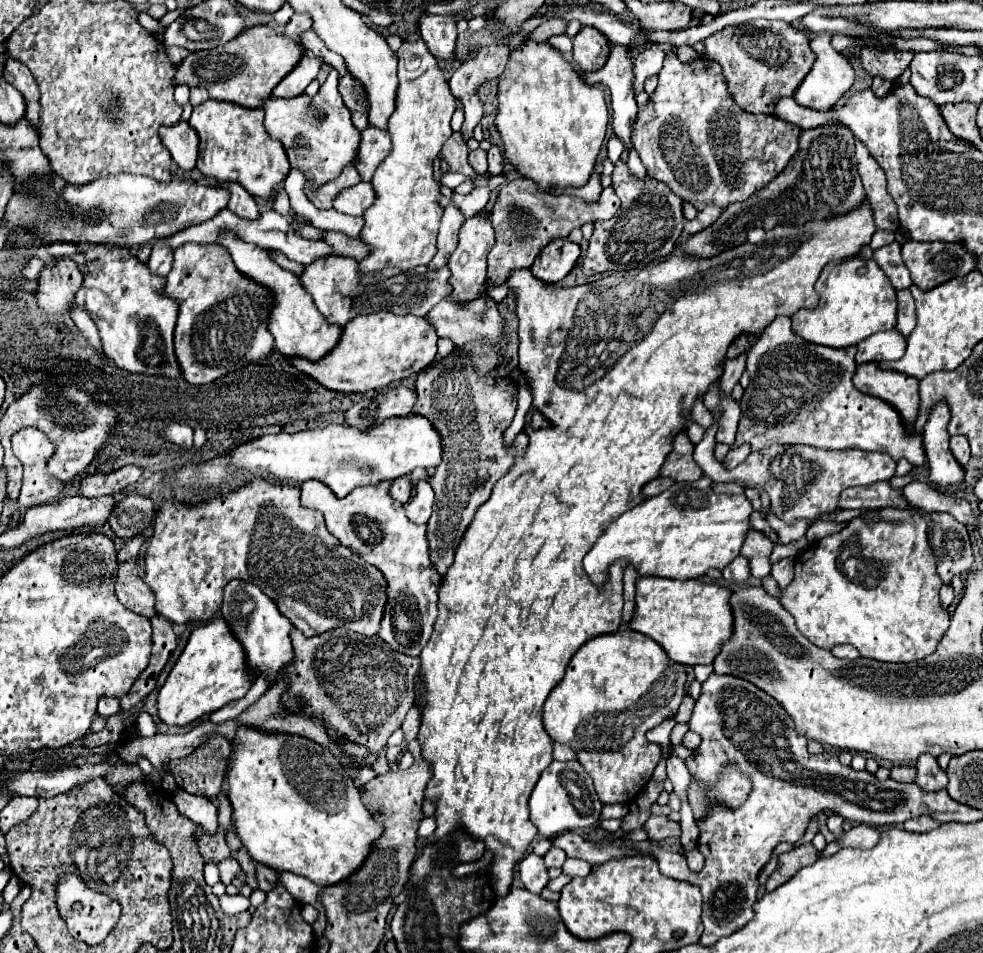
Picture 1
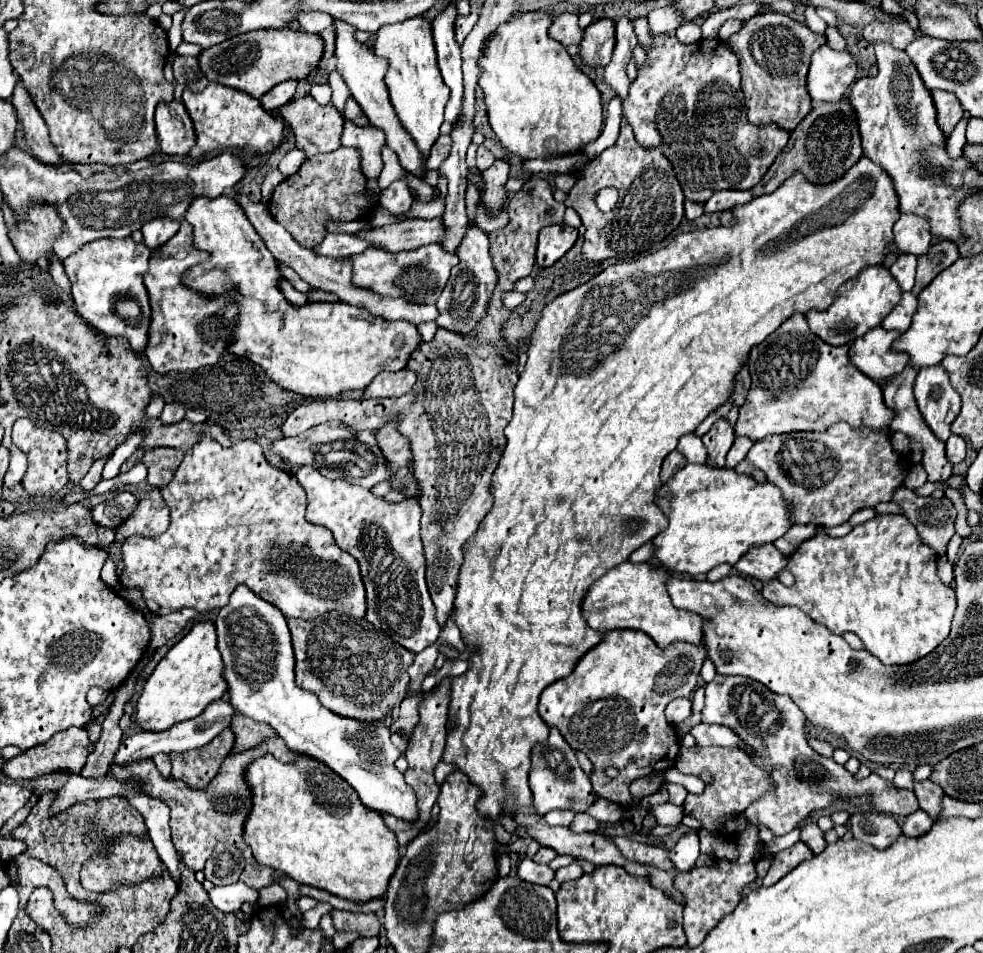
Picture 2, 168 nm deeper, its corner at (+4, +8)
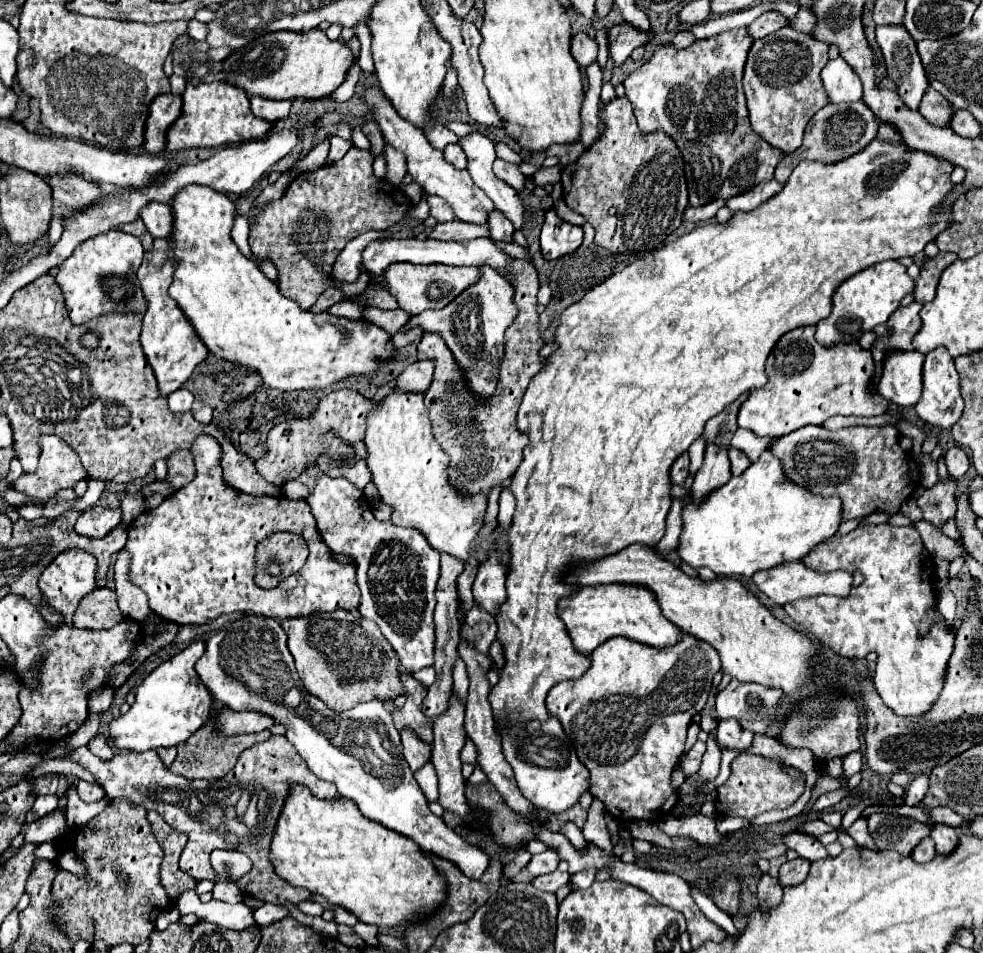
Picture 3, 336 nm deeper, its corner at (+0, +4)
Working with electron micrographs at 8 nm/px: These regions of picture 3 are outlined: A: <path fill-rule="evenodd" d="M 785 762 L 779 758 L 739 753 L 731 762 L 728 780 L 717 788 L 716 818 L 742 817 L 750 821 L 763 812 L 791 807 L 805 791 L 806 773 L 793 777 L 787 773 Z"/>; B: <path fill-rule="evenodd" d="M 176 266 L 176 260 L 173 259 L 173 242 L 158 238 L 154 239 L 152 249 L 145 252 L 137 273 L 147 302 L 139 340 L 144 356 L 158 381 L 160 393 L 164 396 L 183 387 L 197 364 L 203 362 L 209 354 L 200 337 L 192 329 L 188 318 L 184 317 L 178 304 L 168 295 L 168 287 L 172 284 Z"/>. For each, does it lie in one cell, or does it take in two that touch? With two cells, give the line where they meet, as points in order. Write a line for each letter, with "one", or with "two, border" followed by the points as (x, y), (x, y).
A: one
B: one

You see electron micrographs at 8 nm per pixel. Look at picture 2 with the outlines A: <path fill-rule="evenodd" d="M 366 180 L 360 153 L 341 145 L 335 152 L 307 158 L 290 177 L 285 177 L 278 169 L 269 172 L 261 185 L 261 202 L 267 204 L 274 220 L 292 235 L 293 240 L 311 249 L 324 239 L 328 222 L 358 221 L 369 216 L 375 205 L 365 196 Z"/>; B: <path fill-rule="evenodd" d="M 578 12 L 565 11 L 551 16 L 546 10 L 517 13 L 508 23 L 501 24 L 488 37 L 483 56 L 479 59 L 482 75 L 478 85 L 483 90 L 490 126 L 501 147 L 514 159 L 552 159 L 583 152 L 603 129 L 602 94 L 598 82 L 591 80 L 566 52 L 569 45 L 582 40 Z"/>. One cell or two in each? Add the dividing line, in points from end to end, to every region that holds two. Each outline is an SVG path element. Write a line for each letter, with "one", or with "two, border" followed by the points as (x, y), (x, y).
A: two, border (285, 177), (273, 190), (267, 204)
B: two, border (553, 17), (547, 32), (565, 47)

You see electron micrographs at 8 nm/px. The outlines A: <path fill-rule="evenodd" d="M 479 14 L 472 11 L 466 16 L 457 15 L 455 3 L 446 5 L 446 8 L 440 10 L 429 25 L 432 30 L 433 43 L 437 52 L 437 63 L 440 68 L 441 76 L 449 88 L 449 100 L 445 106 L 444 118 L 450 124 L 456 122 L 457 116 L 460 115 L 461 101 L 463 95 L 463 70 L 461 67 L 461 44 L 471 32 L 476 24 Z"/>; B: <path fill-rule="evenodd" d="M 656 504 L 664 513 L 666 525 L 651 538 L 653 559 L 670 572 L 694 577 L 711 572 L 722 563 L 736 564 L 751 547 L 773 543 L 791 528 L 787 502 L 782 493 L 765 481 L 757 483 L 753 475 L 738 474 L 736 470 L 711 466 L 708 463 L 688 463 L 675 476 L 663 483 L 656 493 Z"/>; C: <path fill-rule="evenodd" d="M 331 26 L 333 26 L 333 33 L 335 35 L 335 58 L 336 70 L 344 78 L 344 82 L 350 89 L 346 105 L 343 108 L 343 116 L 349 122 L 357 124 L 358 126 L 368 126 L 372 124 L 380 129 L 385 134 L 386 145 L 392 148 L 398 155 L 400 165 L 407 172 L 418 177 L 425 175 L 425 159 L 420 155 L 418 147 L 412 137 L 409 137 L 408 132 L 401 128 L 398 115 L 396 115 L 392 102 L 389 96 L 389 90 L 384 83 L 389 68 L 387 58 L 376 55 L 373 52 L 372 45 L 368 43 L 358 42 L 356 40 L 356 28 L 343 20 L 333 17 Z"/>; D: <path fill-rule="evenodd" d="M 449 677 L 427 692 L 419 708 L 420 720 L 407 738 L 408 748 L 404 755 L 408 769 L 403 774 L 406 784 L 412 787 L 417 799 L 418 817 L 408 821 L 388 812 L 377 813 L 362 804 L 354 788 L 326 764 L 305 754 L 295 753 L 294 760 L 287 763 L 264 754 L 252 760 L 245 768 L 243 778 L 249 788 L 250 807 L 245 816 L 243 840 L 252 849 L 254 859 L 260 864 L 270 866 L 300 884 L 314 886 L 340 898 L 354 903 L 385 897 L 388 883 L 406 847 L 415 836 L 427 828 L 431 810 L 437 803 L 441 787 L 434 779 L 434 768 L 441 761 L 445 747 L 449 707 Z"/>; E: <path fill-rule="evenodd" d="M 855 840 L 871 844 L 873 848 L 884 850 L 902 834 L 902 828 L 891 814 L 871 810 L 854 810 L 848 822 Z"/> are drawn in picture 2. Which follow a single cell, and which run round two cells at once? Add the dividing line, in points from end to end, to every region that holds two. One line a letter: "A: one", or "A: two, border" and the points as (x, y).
A: two, border (457, 15), (454, 23), (454, 34), (455, 40), (460, 45)
B: one
C: two, border (351, 94), (351, 97), (358, 104), (369, 123)
D: two, border (381, 813), (380, 815), (385, 825), (395, 835), (398, 851), (401, 854)
E: one

